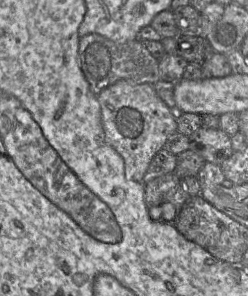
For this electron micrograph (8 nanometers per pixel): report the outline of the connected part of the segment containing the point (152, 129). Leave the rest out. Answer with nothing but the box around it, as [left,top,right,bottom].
[97,81,177,182]

